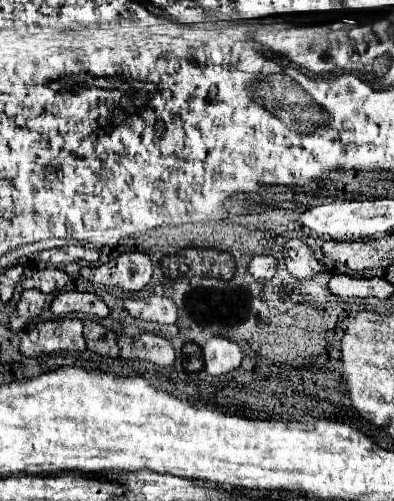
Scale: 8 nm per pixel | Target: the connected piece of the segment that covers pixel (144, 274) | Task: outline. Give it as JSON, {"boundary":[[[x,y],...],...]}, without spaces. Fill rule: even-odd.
{"boundary":[[[124,253],[114,261],[114,269],[108,277],[108,285],[116,285],[124,291],[140,291],[152,279],[152,261],[146,253]]]}

